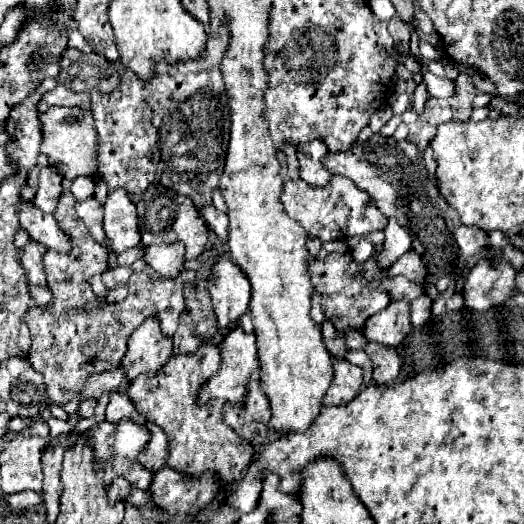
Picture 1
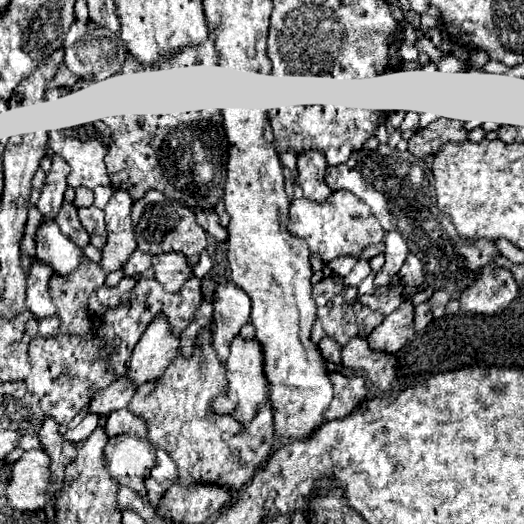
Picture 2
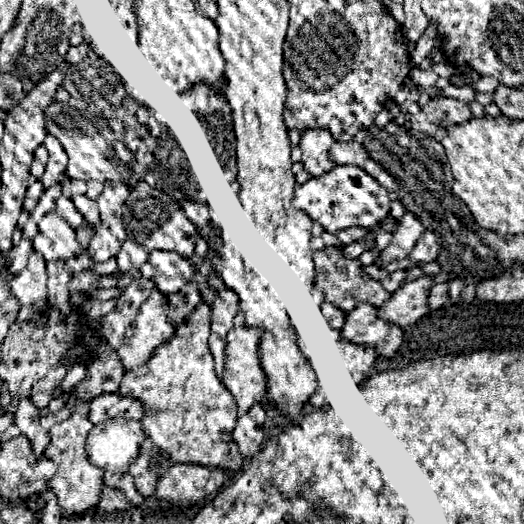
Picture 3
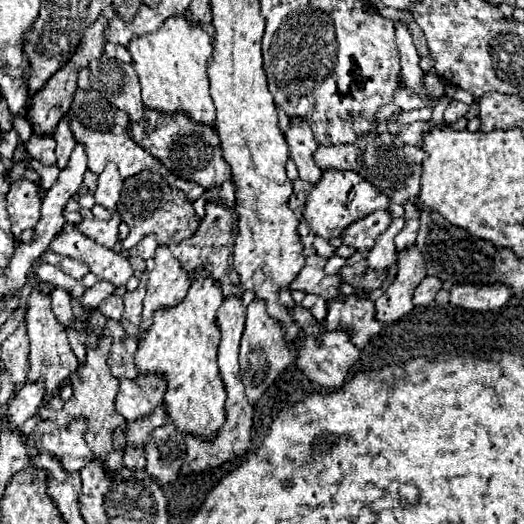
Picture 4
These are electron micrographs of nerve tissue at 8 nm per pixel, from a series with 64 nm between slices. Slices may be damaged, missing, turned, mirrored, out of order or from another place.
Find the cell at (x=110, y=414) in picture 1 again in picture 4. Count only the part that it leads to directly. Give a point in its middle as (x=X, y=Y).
(x=135, y=399)

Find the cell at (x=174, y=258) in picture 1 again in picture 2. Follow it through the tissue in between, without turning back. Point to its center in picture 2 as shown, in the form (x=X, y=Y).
(x=171, y=270)

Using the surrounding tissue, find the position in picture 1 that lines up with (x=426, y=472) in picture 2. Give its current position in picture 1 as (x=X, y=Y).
(x=425, y=455)

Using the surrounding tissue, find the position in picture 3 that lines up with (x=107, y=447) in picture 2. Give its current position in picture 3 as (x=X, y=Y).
(x=86, y=437)

